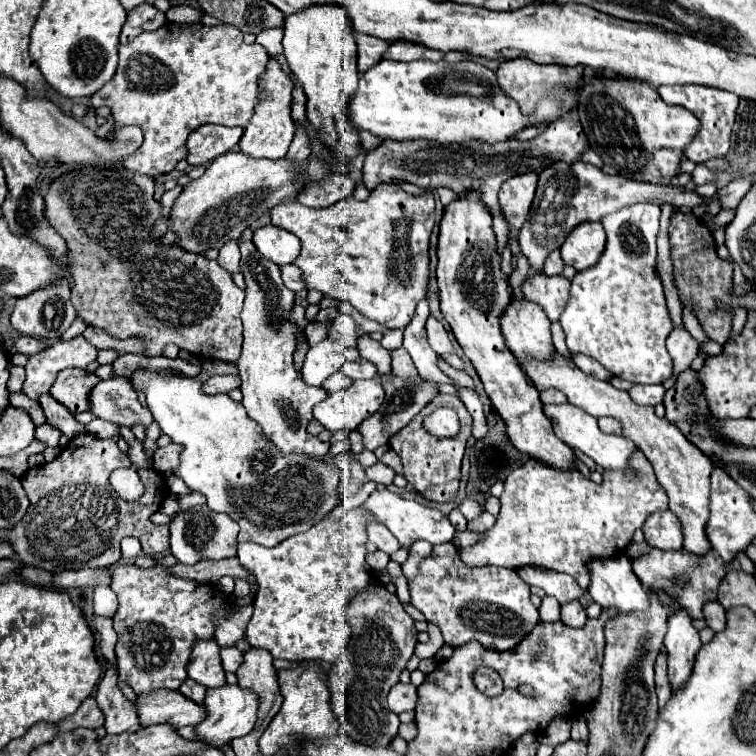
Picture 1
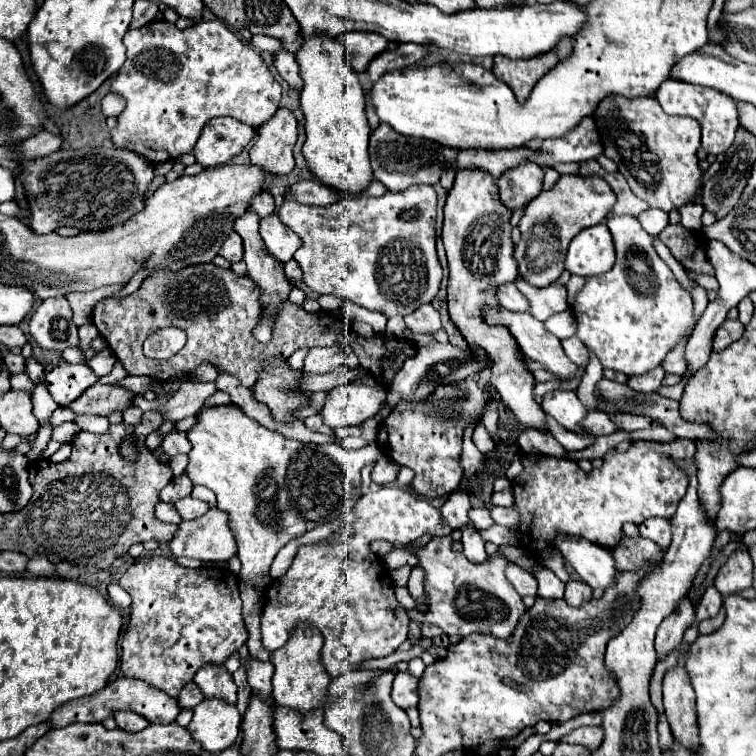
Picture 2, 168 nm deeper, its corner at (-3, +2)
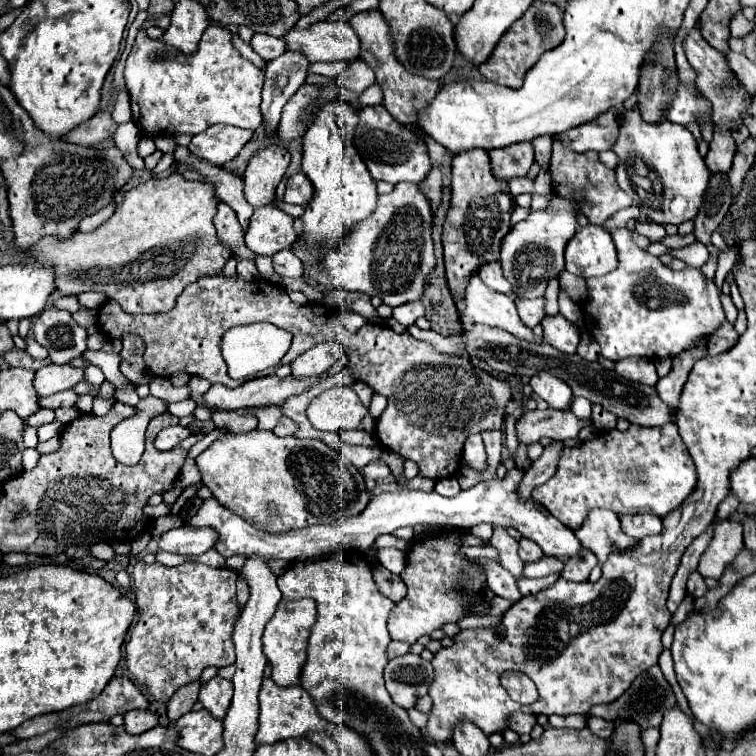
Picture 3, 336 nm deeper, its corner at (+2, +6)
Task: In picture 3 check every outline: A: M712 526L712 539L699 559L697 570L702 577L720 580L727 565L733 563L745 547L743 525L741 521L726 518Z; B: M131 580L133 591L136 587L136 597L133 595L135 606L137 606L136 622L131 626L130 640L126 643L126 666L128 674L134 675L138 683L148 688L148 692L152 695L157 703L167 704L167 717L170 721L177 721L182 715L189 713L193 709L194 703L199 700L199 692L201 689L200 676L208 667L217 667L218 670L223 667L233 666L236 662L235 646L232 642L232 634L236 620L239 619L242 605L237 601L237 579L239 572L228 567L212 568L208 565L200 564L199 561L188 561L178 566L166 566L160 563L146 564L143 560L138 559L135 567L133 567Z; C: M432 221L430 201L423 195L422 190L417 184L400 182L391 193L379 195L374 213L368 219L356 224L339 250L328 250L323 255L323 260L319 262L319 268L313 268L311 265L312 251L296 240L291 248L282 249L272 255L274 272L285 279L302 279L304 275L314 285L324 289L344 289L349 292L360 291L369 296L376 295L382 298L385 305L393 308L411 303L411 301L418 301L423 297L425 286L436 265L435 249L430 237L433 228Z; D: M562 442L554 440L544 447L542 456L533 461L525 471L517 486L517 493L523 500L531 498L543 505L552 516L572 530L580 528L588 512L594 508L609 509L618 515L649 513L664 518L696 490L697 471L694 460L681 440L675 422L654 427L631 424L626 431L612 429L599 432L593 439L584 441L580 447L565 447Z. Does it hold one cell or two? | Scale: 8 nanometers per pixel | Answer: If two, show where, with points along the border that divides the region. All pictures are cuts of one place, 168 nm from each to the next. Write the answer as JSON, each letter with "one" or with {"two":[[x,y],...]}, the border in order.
{"A":"one","B":{"two":[[198,680],[184,684],[167,703]]},"C":{"two":[[291,248],[290,250],[302,264],[303,274]]},"D":{"two":[[564,446],[561,450],[555,473],[542,484],[538,484],[531,491],[531,497]]}}

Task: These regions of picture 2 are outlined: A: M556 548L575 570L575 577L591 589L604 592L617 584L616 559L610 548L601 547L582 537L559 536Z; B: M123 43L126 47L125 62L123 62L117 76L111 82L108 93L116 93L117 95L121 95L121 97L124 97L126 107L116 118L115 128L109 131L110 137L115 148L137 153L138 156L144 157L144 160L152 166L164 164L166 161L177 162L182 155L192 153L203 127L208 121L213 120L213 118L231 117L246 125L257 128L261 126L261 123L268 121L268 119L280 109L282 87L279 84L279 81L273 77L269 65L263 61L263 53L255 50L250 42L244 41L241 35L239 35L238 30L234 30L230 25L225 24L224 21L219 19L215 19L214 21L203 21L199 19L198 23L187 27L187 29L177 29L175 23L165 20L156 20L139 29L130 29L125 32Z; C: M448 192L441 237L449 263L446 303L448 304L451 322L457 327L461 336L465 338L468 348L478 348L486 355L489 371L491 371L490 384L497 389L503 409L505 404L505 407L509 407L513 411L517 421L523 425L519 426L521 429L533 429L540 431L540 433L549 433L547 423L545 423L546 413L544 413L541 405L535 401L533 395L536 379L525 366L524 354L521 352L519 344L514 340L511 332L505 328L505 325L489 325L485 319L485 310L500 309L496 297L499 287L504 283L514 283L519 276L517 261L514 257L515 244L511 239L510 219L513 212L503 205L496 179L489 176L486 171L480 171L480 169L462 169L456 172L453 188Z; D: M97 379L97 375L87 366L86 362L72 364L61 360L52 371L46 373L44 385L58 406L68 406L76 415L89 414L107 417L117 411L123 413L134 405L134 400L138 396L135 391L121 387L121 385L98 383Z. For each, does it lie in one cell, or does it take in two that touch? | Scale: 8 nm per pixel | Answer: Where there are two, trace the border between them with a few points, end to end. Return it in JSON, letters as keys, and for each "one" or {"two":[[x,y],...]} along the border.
{"A":"one","B":"one","C":"one","D":{"two":[[97,382],[89,386],[67,405]]}}

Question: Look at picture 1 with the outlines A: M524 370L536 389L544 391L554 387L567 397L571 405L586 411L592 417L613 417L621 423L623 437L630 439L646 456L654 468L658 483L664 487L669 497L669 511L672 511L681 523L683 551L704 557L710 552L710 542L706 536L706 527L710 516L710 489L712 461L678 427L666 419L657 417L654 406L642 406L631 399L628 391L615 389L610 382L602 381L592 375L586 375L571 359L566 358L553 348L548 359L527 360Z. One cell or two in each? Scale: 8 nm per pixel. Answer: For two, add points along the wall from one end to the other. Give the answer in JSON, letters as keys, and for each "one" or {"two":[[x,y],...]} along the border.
{"A":"one"}

